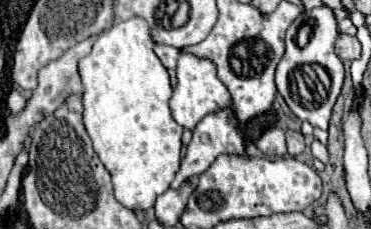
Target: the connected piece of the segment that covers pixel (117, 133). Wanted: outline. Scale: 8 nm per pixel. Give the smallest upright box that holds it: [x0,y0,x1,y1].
[80,18,182,212]

